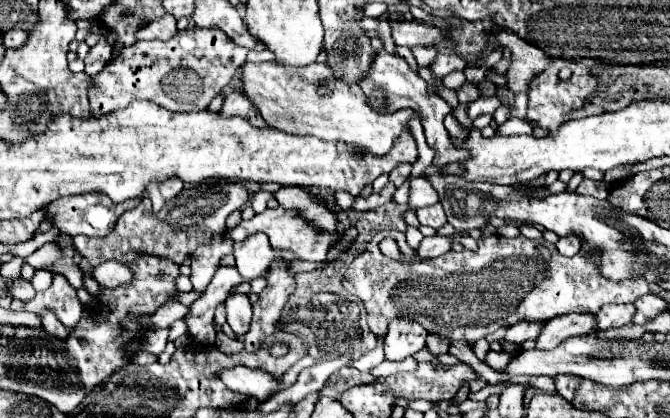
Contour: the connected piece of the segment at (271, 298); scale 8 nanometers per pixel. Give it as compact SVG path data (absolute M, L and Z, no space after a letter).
M282 258L272 260L266 280L268 286L260 292L260 300L254 304L254 318L252 318L250 332L274 332L282 308L288 296L296 288L296 280L290 274L288 262Z

